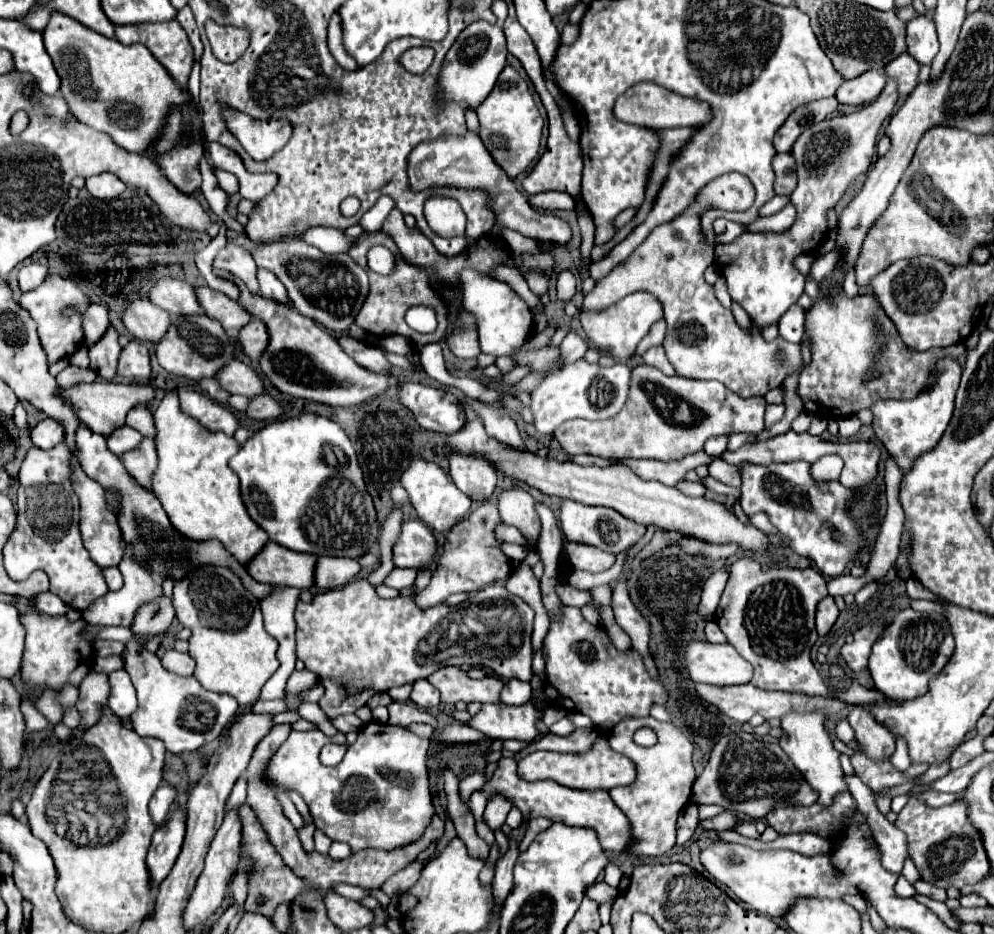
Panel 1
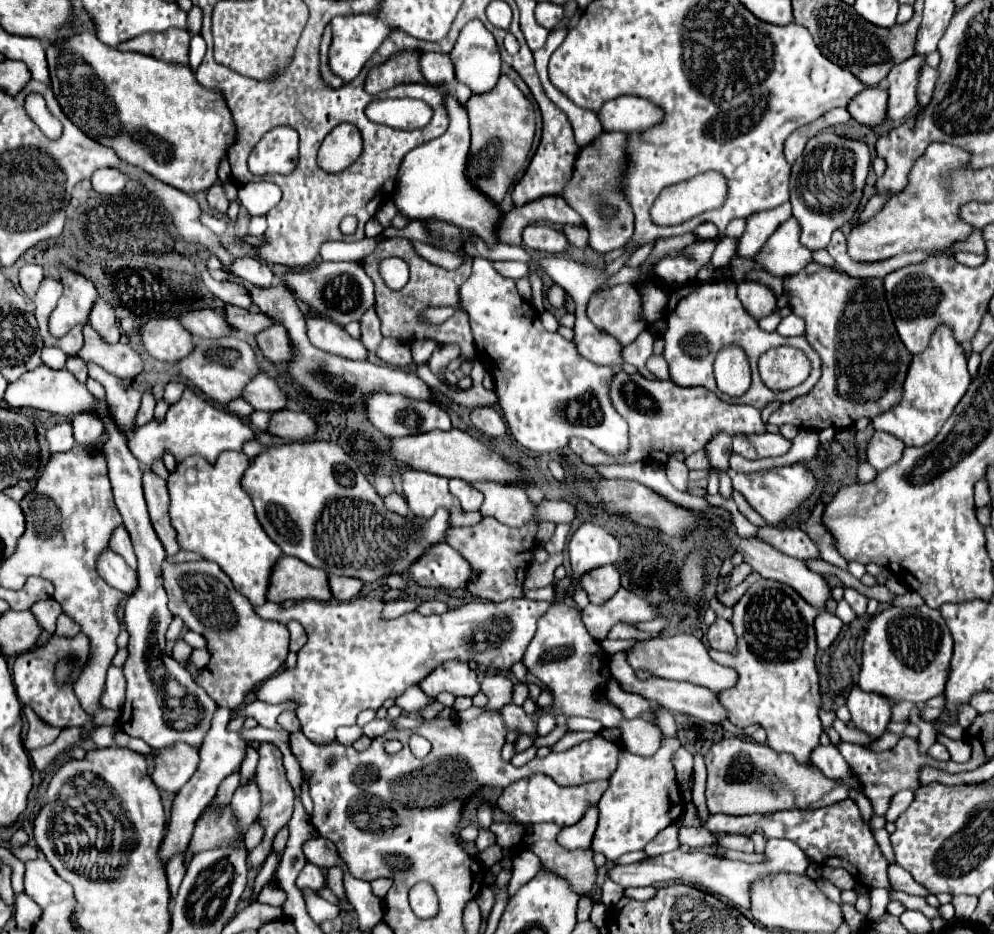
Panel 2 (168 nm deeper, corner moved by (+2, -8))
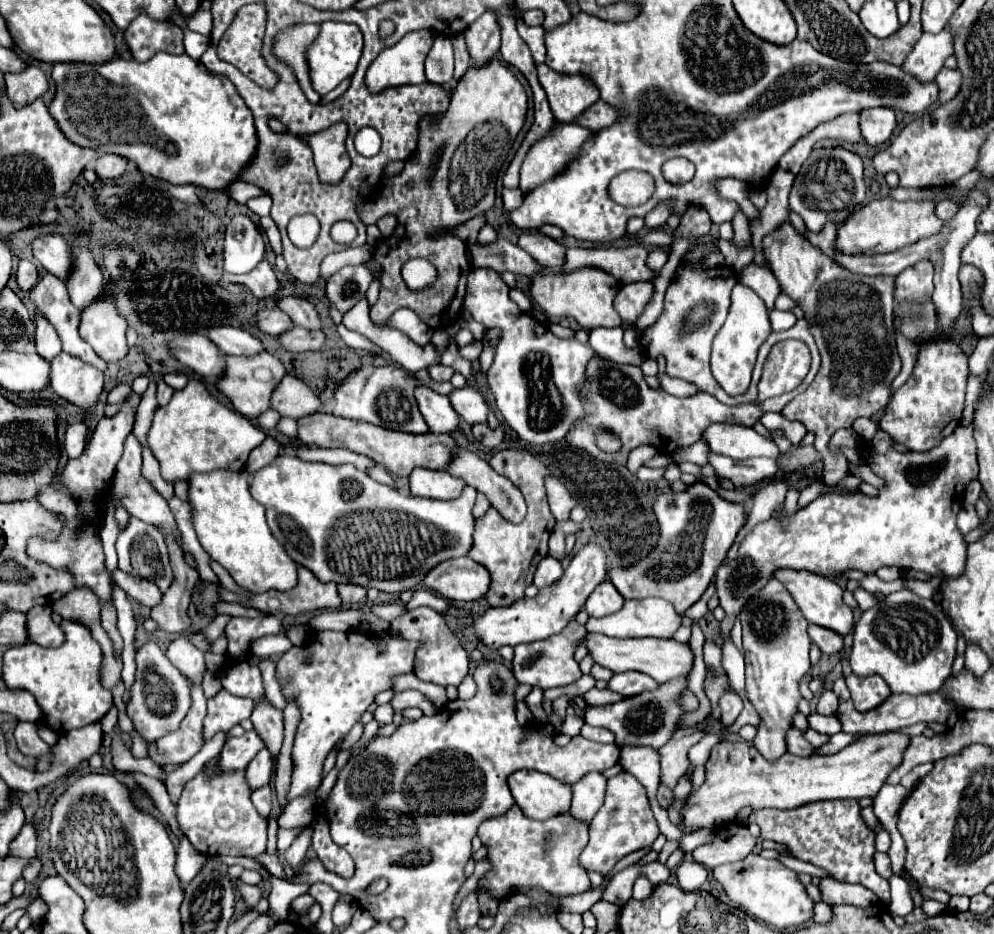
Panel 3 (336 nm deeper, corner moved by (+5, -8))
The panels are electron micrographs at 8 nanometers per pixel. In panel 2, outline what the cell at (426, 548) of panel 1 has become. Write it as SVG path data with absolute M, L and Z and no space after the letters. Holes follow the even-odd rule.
M446 542L430 546L410 568L410 578L420 586L464 588L472 578L472 570L464 558Z

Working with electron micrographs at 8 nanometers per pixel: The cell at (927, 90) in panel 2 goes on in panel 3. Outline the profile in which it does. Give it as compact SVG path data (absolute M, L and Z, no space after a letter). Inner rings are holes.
M943 68L935 76L935 82L939 86L939 104L945 104L957 96L957 90L961 90L961 72Z

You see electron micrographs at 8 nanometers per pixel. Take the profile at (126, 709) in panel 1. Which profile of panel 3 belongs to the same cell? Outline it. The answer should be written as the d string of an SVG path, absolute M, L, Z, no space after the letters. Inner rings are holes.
M63 620L67 642L59 648L41 648L39 644L23 644L7 648L3 654L3 682L9 690L29 690L39 708L43 710L43 722L53 732L63 734L87 724L99 722L113 706L113 696L99 684L101 646L91 636L91 630L75 620Z

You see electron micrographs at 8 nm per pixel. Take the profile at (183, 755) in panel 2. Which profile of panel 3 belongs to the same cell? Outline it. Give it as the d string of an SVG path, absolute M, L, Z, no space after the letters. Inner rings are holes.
M191 682L191 708L189 714L183 718L181 726L157 742L149 744L149 756L159 762L161 766L165 764L177 764L177 762L187 762L191 760L199 750L201 750L201 724L207 714L207 698L203 694L203 688L195 682Z

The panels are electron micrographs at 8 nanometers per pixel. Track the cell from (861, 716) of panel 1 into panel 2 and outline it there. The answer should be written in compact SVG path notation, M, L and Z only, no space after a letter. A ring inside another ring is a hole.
M858 686L852 688L846 706L852 714L852 722L858 730L868 734L872 740L878 740L890 722L890 704L888 698L872 692L864 692Z

